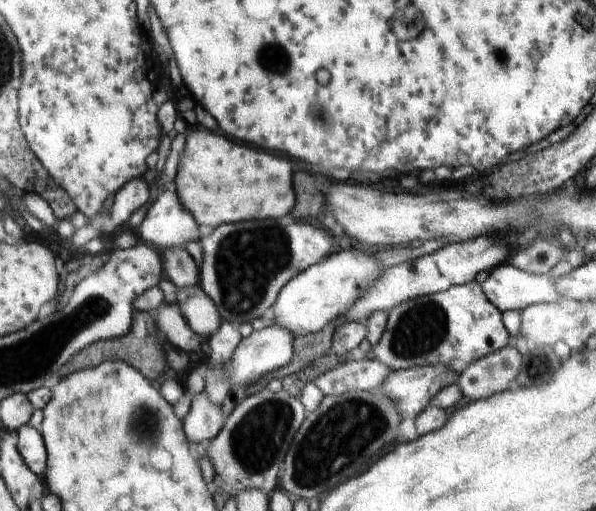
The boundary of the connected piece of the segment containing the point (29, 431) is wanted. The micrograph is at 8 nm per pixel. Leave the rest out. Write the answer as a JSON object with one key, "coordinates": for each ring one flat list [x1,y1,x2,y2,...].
{"coordinates":[[28,424,20,428,16,433,18,437,17,449,25,464,34,475,42,477,48,465,48,456,42,435]]}

